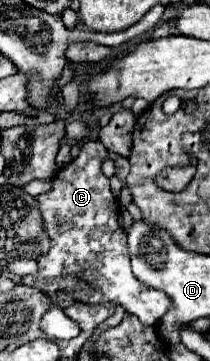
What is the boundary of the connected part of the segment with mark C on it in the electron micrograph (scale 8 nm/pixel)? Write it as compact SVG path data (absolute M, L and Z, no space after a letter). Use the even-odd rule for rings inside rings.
M92 139L84 141L80 155L56 173L52 191L36 197L36 201L40 203L40 211L42 211L42 217L44 217L46 231L52 239L52 247L44 257L38 259L38 265L40 265L38 273L34 273L32 279L24 277L24 283L40 287L42 291L50 293L50 297L58 289L64 289L64 291L72 293L78 301L84 301L84 303L114 301L114 303L122 305L128 313L136 315L144 325L154 325L162 319L162 315L168 313L168 309L172 307L172 301L170 301L170 297L166 297L166 293L142 285L132 275L128 247L126 247L126 233L118 225L118 203L116 203L114 195L110 193L108 177L100 169L104 157L108 157L108 151L98 139L96 141L92 141Z

